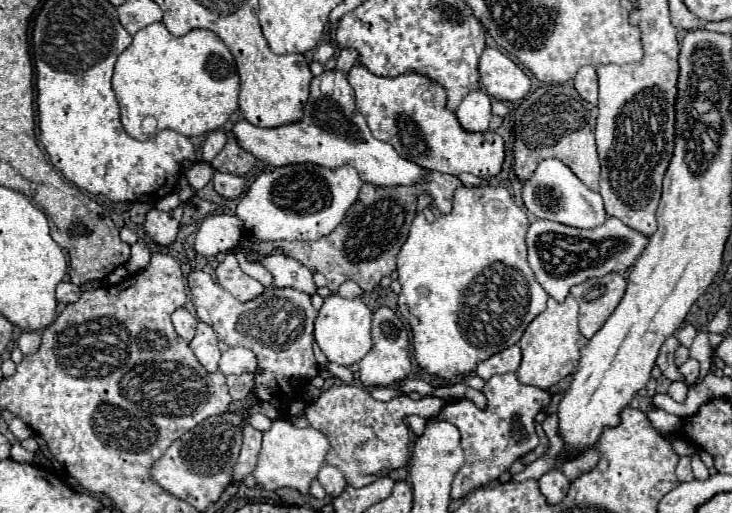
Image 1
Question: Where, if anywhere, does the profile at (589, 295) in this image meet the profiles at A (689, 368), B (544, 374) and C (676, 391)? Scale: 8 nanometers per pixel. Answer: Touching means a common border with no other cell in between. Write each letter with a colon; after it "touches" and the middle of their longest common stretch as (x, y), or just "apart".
A: apart
B: touches (577, 316)
C: apart

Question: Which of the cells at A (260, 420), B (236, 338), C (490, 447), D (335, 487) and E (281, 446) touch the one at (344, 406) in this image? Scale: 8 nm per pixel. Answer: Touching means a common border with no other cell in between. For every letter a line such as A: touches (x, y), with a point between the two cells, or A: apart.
A: apart
B: touches (307, 418)
C: touches (440, 410)
D: touches (338, 470)
E: touches (326, 438)

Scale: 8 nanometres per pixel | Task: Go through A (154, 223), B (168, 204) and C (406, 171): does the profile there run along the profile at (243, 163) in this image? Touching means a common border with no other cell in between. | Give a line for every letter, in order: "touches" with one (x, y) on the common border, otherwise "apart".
A: apart
B: apart
C: touches (246, 150)

